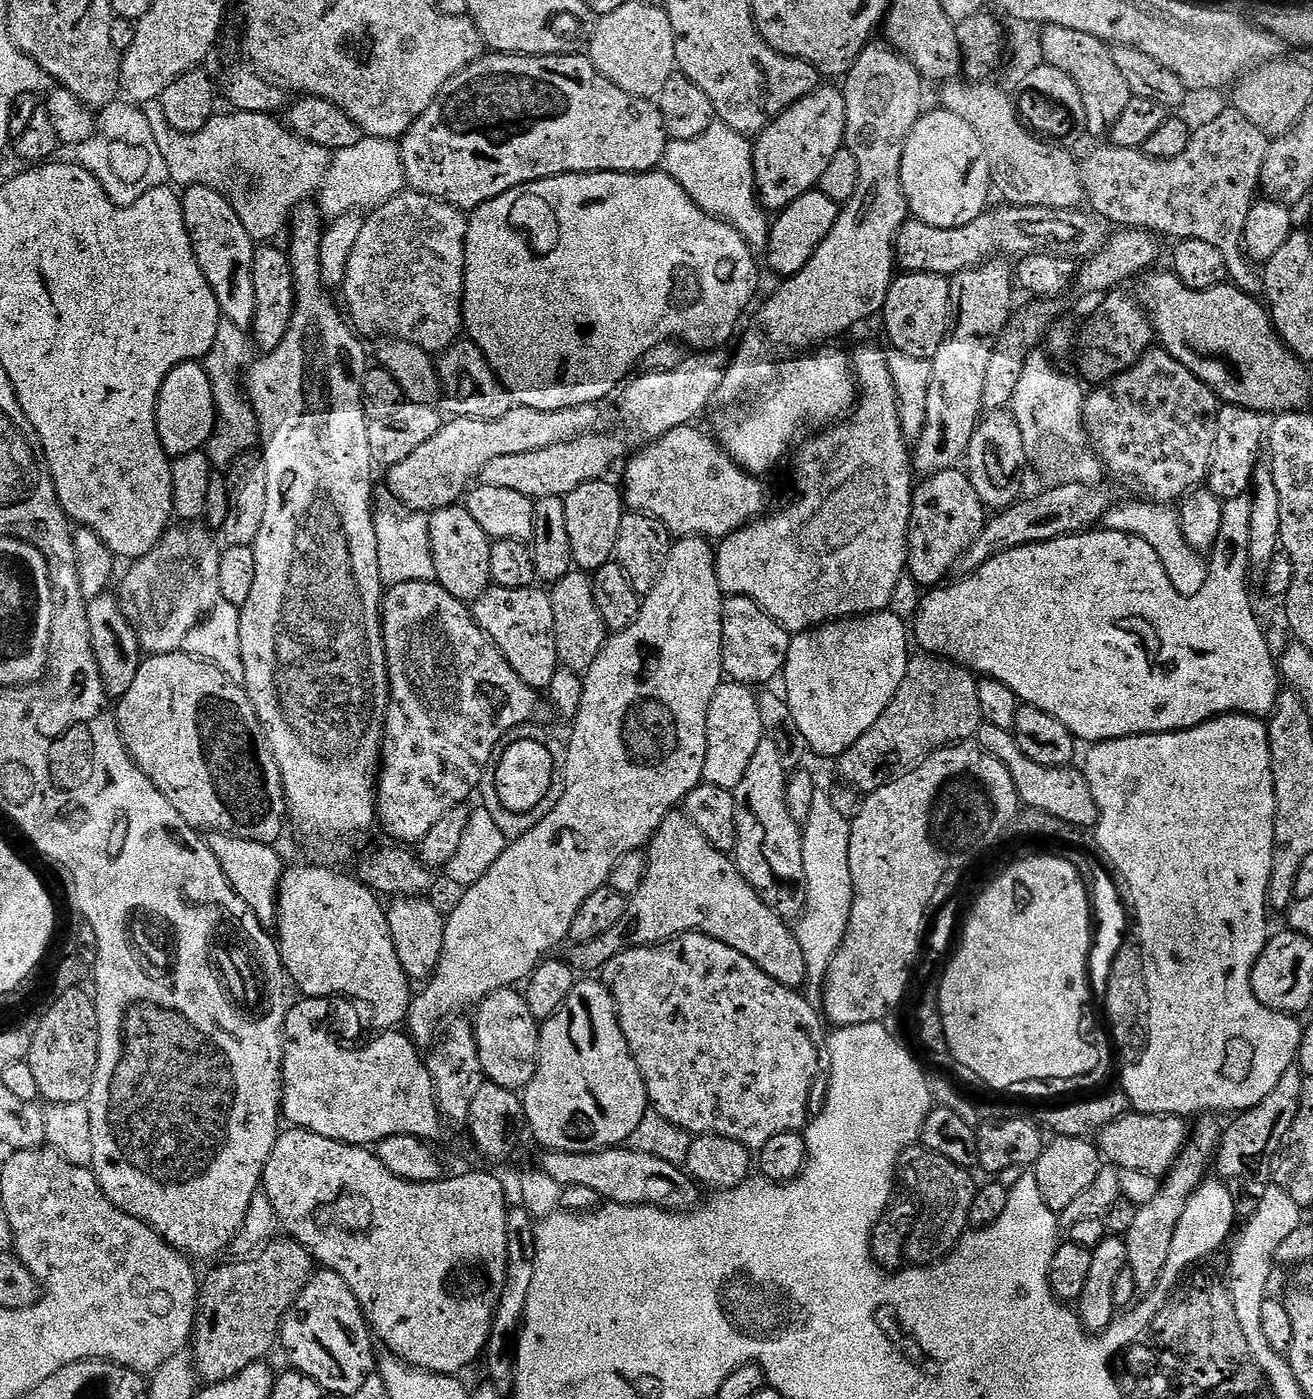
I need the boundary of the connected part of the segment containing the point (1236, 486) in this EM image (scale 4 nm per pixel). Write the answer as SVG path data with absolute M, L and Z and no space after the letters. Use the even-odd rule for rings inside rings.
M1225 403L1216 414L1216 433L1214 434L1214 450L1210 458L1210 470L1206 487L1213 492L1221 502L1230 498L1238 498L1245 495L1252 488L1252 478L1257 470L1258 461L1256 458L1261 456L1261 450L1266 444L1266 420L1261 413L1243 408L1237 404Z

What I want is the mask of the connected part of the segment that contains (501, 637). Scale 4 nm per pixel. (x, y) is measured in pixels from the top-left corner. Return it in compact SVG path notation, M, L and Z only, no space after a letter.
M489 586L476 597L470 611L476 617L476 625L493 640L496 649L504 655L506 662L510 662L518 678L522 678L522 682L532 688L547 690L560 664L554 638L554 606L551 595L540 586Z

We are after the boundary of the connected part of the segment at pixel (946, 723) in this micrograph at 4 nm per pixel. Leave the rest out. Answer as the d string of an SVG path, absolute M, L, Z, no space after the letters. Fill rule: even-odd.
M913 655L906 674L886 710L838 758L840 776L849 789L860 794L877 792L897 776L913 769L934 752L968 742L980 729L978 680L969 669L942 656Z

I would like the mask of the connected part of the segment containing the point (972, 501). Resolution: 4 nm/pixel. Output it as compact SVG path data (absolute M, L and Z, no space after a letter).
M947 468L933 476L923 477L912 494L912 517L908 527L908 563L906 572L920 586L940 586L949 579L958 558L982 534L986 509L967 471Z

